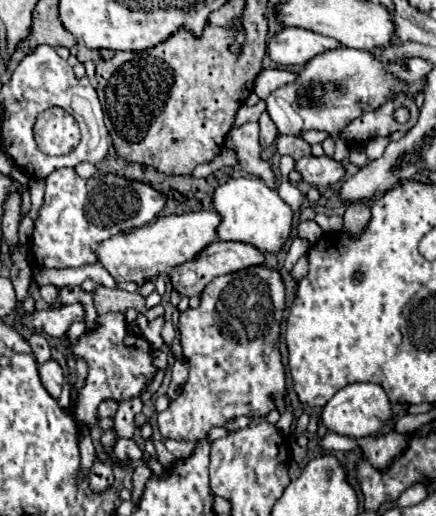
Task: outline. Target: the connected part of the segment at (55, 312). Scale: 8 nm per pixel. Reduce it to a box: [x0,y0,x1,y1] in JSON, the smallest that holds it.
[22,303,84,337]

